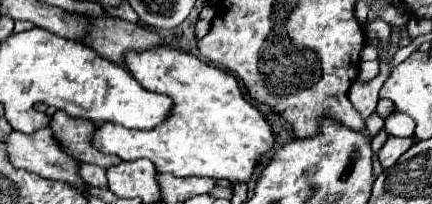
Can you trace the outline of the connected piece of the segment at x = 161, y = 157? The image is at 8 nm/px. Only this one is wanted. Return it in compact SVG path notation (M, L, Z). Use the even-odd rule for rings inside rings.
M170 46L140 54L130 52L126 54L126 66L146 90L168 94L174 100L174 110L166 124L160 124L150 132L102 124L94 134L94 146L98 150L116 154L124 162L148 158L160 172L180 178L208 176L218 180L226 178L230 182L248 182L258 160L274 148L276 136L272 124L242 96L232 74Z

